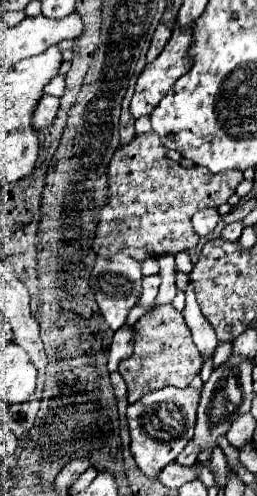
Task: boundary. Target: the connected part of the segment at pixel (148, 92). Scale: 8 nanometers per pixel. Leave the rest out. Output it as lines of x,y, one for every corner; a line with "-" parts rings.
178,26
174,28
172,32
172,38
168,40
168,44
164,46
164,50
160,52
160,56
146,64
142,74
138,76
138,82
136,82
136,88
134,88
134,96
132,96
132,102
130,102
130,114
134,118
140,118
144,114
150,114
154,110
154,106
158,106
158,102
164,98
164,94
172,88
172,84
190,68
190,60
186,58
186,50
192,42
192,30
180,30

